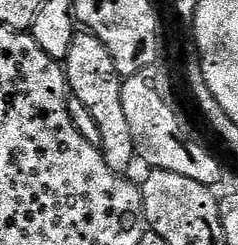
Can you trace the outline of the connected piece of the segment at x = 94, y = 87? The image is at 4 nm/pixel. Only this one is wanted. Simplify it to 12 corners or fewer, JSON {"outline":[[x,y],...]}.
{"outline":[[76,31],[62,60],[71,96],[98,125],[100,154],[124,175],[137,160],[122,78],[92,69],[108,52]]}

